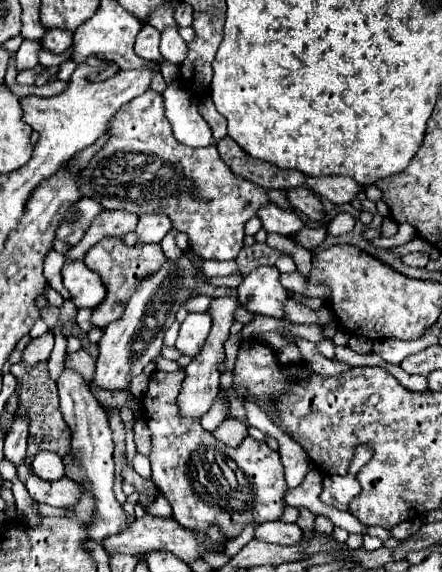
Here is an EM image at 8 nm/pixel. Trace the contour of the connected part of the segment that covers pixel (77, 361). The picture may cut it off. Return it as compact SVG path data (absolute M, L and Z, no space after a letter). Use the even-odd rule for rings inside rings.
M83 349L73 353L73 371L81 373L81 377L85 377L87 383L93 381L93 371L95 371L95 357L91 357L89 353L85 353Z

